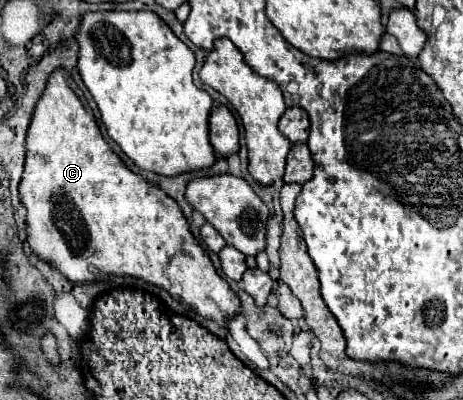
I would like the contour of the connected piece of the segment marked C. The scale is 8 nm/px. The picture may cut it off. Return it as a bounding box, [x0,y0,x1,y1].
[20,68,240,326]

